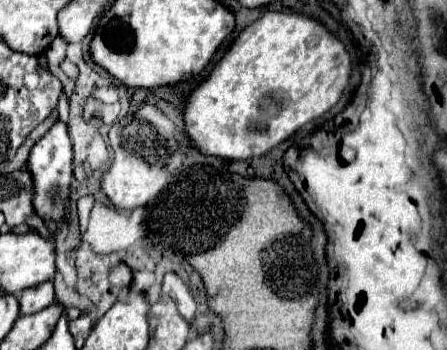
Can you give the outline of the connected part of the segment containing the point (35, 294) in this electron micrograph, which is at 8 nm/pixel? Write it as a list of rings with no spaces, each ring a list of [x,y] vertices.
[[[49,280],[45,284],[37,284],[37,286],[21,292],[19,312],[21,314],[35,314],[35,312],[51,306],[53,302],[55,302],[55,290],[53,290],[53,282]]]

